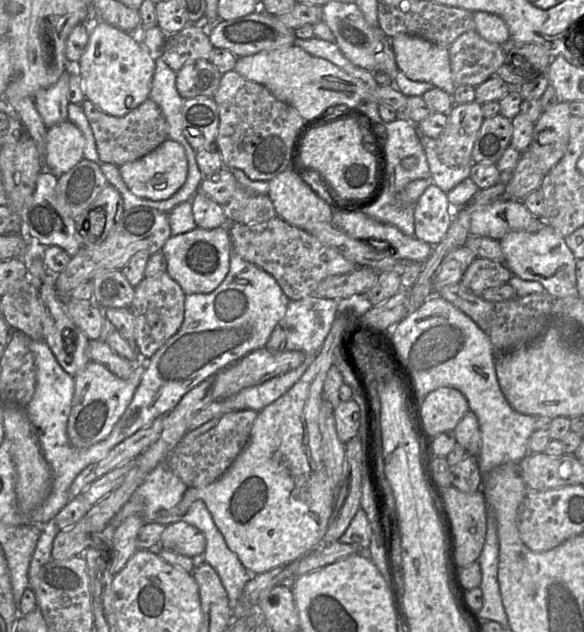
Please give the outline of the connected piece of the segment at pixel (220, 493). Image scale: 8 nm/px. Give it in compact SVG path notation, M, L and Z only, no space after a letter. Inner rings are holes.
M339 314L322 347L311 358L311 364L300 380L276 401L259 411L251 429L248 443L229 469L216 481L204 487L188 488L177 505L180 514L187 512L191 503L202 500L223 535L228 548L233 551L251 574L260 574L273 568L295 562L321 544L334 509L333 481L322 462L322 435L319 413L323 403L323 388L327 372L335 365L335 350L340 338L357 317Z

